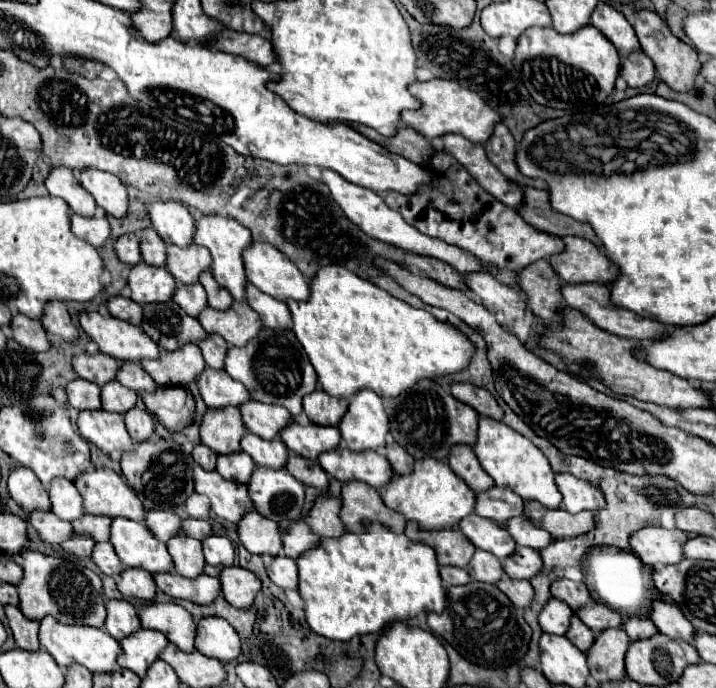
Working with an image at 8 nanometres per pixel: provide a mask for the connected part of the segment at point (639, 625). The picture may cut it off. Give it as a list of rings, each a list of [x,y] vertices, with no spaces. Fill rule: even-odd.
[[[624,618],[624,632],[634,642],[634,640],[644,640],[644,638],[656,636],[658,628],[654,626],[654,622],[650,618]]]

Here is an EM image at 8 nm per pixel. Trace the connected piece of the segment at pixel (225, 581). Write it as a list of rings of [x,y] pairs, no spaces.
[[[230,566],[220,576],[222,594],[234,608],[250,608],[262,590],[262,582],[242,566]]]

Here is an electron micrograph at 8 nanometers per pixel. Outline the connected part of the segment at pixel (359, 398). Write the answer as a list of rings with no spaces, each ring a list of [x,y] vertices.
[[[360,390],[360,394],[350,400],[350,408],[344,420],[340,420],[338,430],[350,450],[382,452],[386,446],[386,434],[390,432],[390,420],[382,398],[374,390]]]

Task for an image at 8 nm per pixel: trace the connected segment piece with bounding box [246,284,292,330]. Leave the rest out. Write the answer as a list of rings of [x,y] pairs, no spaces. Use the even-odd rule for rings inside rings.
[[[246,284],[246,294],[248,294],[248,306],[258,312],[258,316],[266,328],[288,330],[292,326],[292,314],[282,300],[276,300],[272,296],[260,292],[252,284]]]

